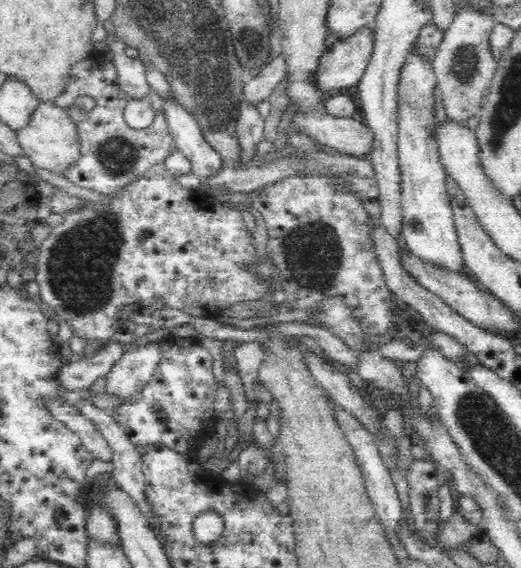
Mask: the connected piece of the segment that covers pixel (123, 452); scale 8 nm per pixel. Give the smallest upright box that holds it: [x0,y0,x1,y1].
[74,402,143,506]

